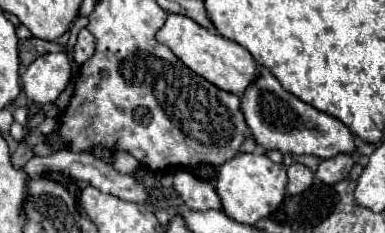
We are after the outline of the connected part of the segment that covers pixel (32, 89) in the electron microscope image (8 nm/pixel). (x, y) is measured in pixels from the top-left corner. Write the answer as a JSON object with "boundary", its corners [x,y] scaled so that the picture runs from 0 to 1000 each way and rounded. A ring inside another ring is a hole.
{"boundary":[[[125,227],[78,270],[57,322],[68,416],[94,451],[135,442],[177,365],[187,279],[171,227]]]}

